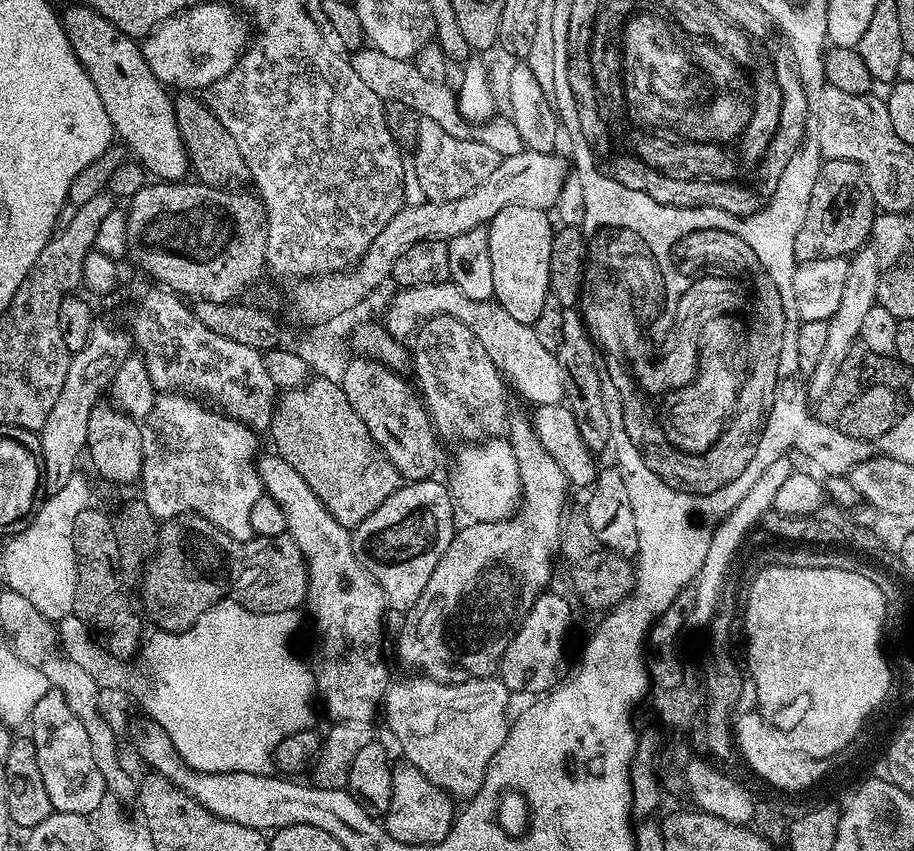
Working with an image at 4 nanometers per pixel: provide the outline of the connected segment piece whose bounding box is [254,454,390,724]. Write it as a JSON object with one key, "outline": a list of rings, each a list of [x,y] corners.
{"outline":[[[269,454],[269,456],[261,455],[255,461],[254,467],[256,473],[260,475],[260,483],[263,491],[274,498],[274,502],[278,502],[282,506],[282,514],[286,514],[286,526],[288,527],[287,535],[294,538],[294,542],[298,546],[298,550],[304,555],[304,559],[308,566],[308,599],[306,601],[306,609],[308,608],[308,616],[316,623],[316,637],[312,640],[312,660],[310,659],[310,667],[312,670],[312,682],[315,691],[324,699],[324,708],[328,711],[329,721],[341,724],[342,722],[358,722],[359,724],[367,724],[373,718],[372,715],[377,715],[378,709],[381,707],[384,699],[384,691],[389,686],[390,675],[388,676],[388,668],[384,665],[384,656],[380,653],[380,623],[384,620],[384,608],[386,609],[386,601],[382,586],[378,586],[378,582],[365,570],[352,549],[352,534],[349,529],[341,526],[336,521],[334,516],[330,514],[316,494],[314,490],[310,490],[310,486],[306,486],[306,478],[302,478],[302,474],[298,474],[298,470],[294,470],[294,466],[290,466],[290,462],[286,462],[280,456]]]}

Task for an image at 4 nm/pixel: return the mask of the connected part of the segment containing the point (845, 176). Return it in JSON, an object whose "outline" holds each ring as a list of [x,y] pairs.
{"outline":[[[824,160],[820,165],[818,178],[814,182],[814,190],[810,194],[810,206],[802,222],[802,230],[798,230],[798,238],[794,238],[794,254],[797,261],[821,260],[835,256],[851,257],[852,253],[869,243],[872,223],[877,215],[878,209],[876,203],[872,201],[872,191],[864,174],[864,168],[849,160]]]}

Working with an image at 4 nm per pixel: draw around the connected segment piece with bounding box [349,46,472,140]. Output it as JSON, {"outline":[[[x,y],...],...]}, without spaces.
{"outline":[[[365,46],[355,49],[349,57],[349,62],[354,67],[354,72],[358,75],[366,86],[380,100],[387,103],[398,102],[416,112],[418,116],[425,120],[437,122],[446,130],[446,134],[451,137],[467,140],[471,137],[472,128],[467,120],[460,113],[459,99],[457,93],[448,88],[448,84],[443,81],[430,80],[419,73],[415,61],[389,57],[377,48]]]}

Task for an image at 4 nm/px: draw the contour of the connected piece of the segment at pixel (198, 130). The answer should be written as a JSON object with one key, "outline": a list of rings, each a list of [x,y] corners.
{"outline":[[[180,94],[173,99],[172,105],[178,130],[188,151],[188,163],[194,176],[196,172],[195,179],[215,188],[247,185],[250,180],[248,167],[242,154],[238,154],[238,146],[234,146],[234,137],[230,135],[230,130],[226,130],[226,126],[222,126],[222,122],[218,122],[218,118],[214,118],[203,99],[196,94]]]}

